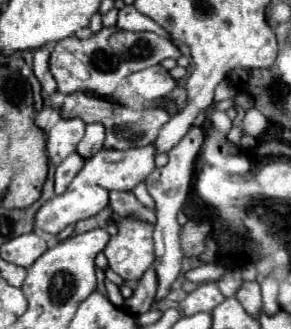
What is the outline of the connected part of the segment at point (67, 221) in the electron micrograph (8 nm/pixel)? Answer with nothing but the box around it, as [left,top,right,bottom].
[36,187,108,235]

